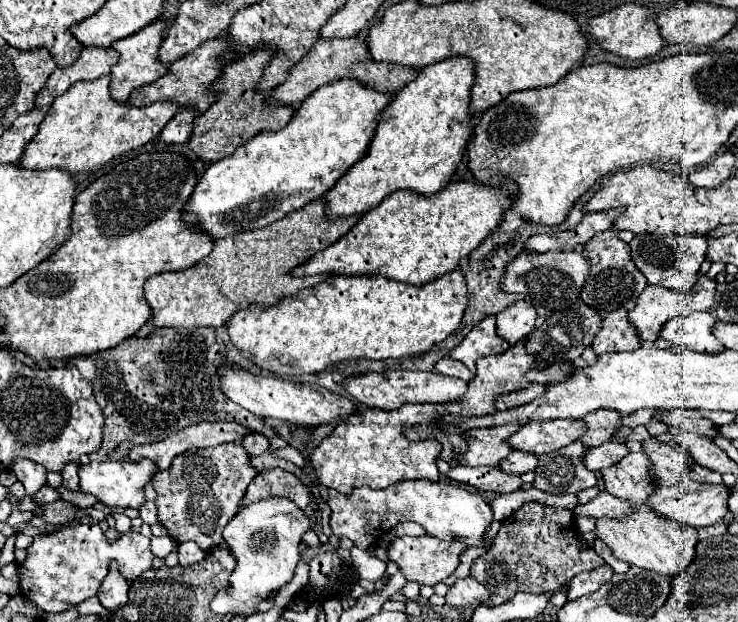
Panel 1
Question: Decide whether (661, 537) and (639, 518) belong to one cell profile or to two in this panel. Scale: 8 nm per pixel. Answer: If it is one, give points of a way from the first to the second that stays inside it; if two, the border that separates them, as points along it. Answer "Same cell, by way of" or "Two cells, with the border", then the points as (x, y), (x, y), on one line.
Same cell, by way of (648, 527)

